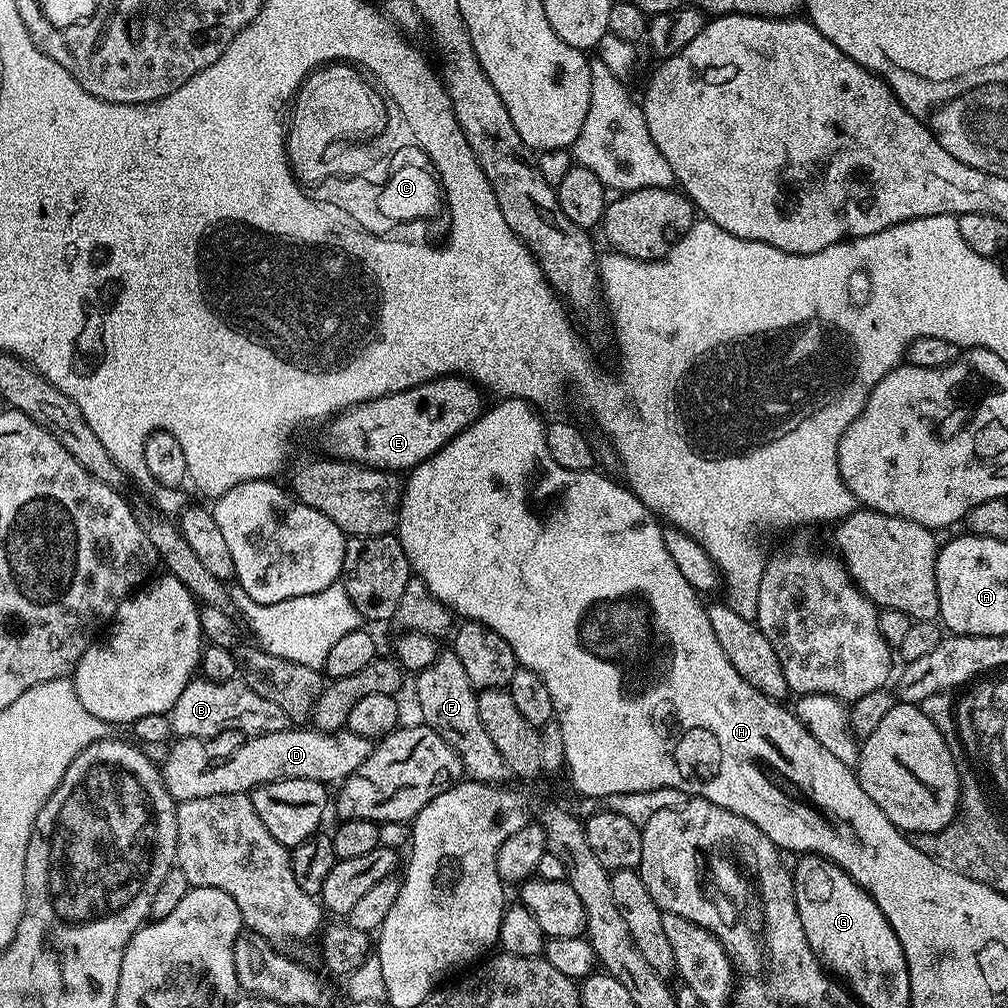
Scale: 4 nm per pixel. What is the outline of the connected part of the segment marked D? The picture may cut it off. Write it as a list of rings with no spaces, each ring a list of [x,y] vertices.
[[[289,726],[280,732],[264,732],[260,736],[254,736],[243,741],[225,760],[219,760],[208,753],[208,748],[203,739],[180,738],[171,745],[172,753],[162,760],[162,779],[172,799],[181,802],[188,799],[210,798],[211,795],[238,795],[251,793],[253,788],[261,788],[263,784],[269,784],[275,780],[313,780],[325,786],[339,785],[366,758],[370,758],[374,747],[373,741],[362,738],[358,734],[347,730],[338,732],[317,732],[312,726]]]

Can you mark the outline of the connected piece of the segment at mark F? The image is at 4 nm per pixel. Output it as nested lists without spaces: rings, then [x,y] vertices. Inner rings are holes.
[[[441,650],[438,658],[426,670],[415,673],[416,704],[420,707],[419,719],[430,730],[434,730],[456,751],[462,762],[467,779],[477,780],[483,784],[503,785],[510,773],[506,766],[506,758],[498,754],[498,746],[494,746],[494,738],[486,734],[486,726],[482,726],[482,717],[478,714],[477,689],[472,687],[470,678],[466,678],[466,670],[454,650]]]

